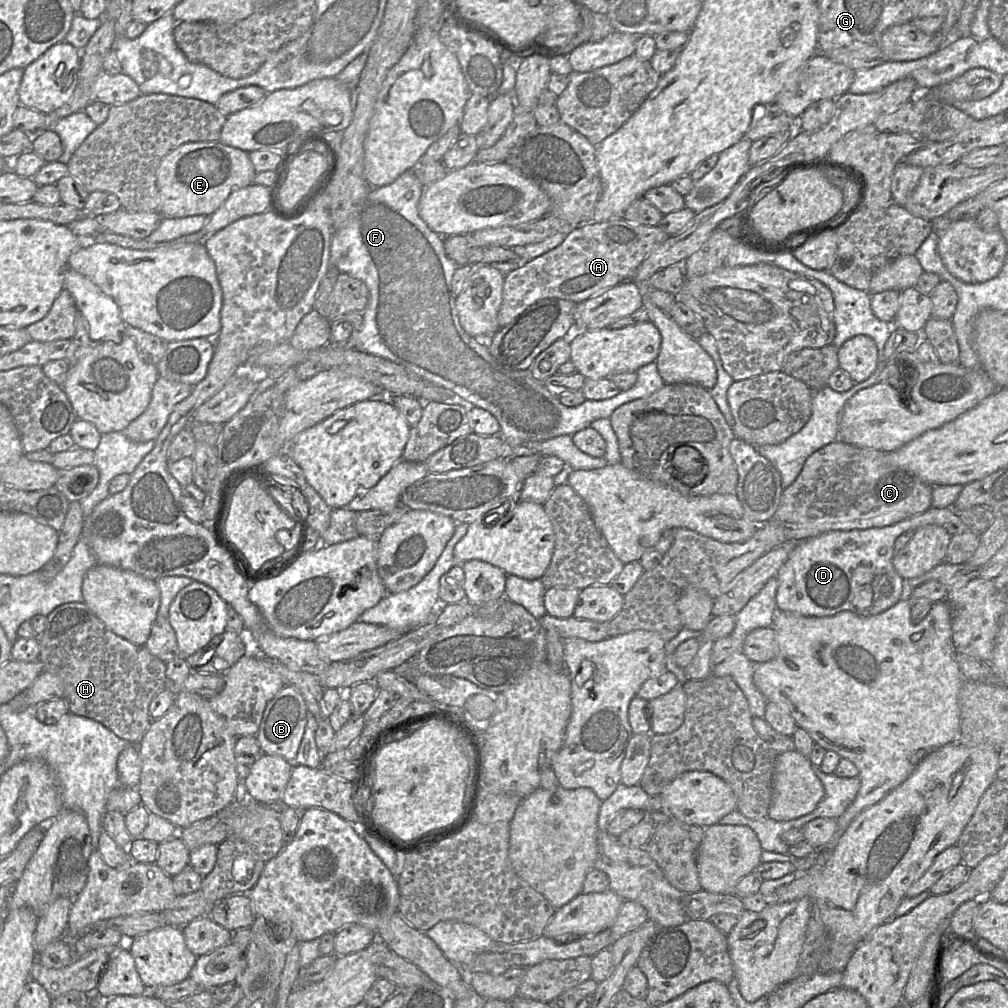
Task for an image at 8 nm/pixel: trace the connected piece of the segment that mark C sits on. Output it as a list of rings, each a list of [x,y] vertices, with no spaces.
[[[836,440],[807,458],[796,480],[783,490],[773,519],[783,525],[787,543],[832,531],[886,527],[928,510],[932,489],[896,466],[895,451],[858,448]]]

